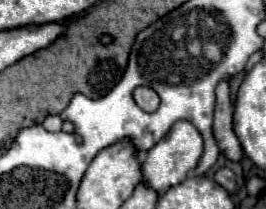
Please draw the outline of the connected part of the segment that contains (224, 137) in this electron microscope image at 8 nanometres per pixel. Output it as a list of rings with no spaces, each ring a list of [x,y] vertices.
[[[222,79],[216,89],[216,109],[214,109],[214,137],[220,151],[232,159],[240,161],[242,147],[232,131],[232,101],[230,101],[230,81]]]

